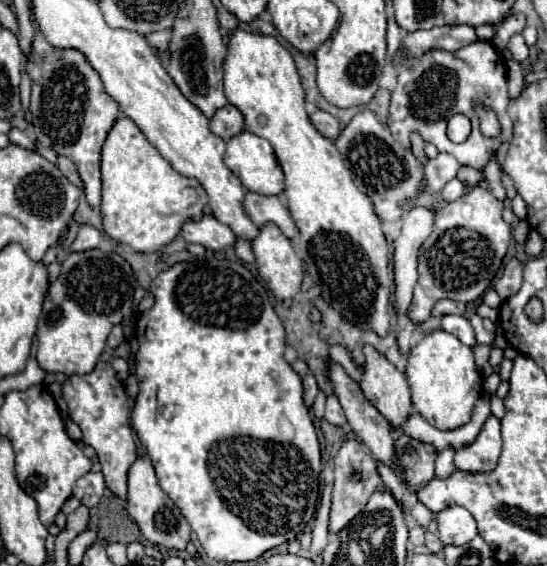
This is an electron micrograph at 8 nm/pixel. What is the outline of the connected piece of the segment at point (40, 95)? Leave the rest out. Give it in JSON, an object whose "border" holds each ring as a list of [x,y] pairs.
{"border":[[[37,32],[33,42],[33,54],[27,60],[27,72],[33,80],[31,90],[31,114],[37,140],[43,146],[53,148],[73,160],[83,180],[87,202],[93,210],[101,204],[101,174],[99,158],[101,144],[105,142],[111,124],[119,118],[119,106],[105,94],[99,74],[87,64],[85,56],[75,50],[55,50]]]}

